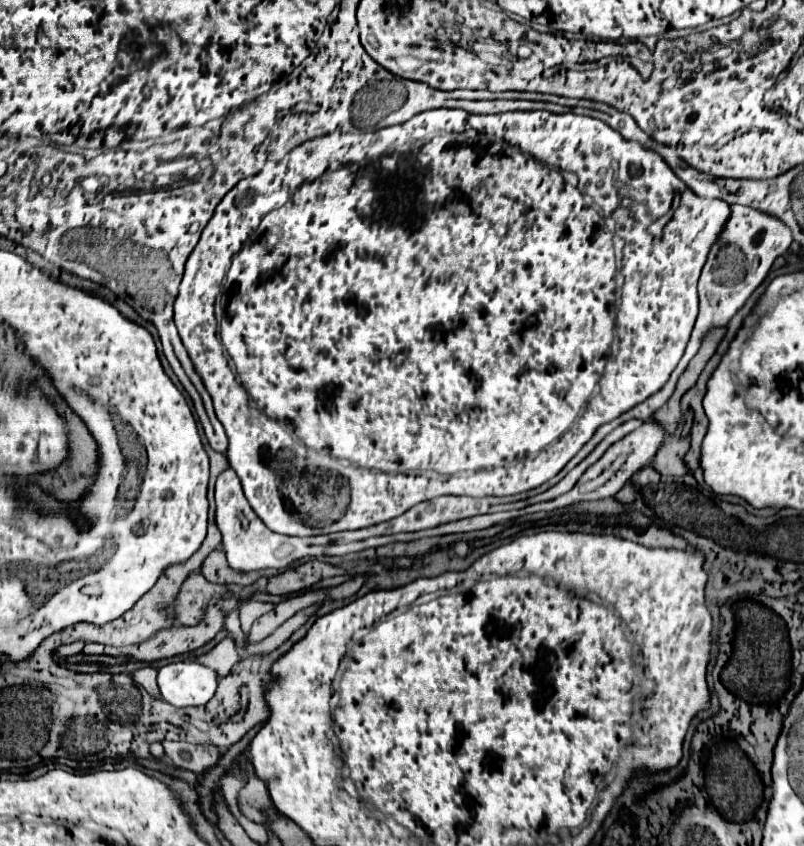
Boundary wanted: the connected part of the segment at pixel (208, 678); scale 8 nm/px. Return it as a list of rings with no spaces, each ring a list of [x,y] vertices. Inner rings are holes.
[[[177,661],[159,669],[161,697],[173,707],[207,705],[217,691],[219,675],[197,661]]]

